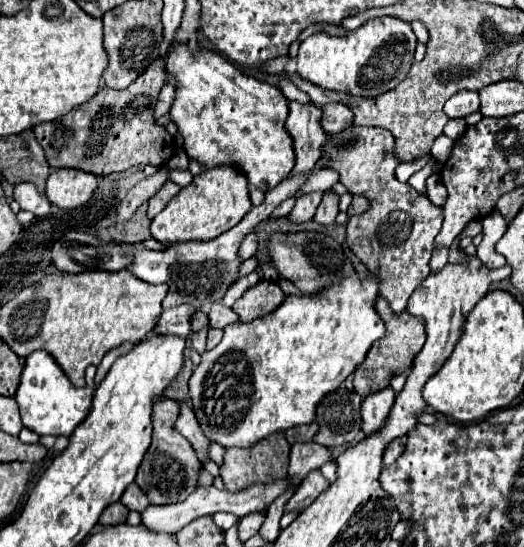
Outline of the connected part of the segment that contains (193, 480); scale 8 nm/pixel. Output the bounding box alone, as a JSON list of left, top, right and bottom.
[137,397,201,505]

